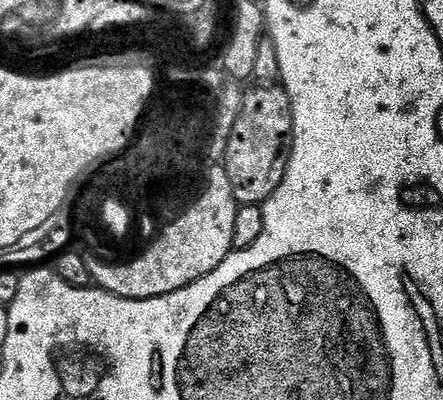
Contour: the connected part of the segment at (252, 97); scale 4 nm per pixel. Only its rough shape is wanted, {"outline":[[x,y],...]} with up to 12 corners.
{"outline":[[280,86],[243,93],[224,151],[240,206],[282,186],[292,103]]}

